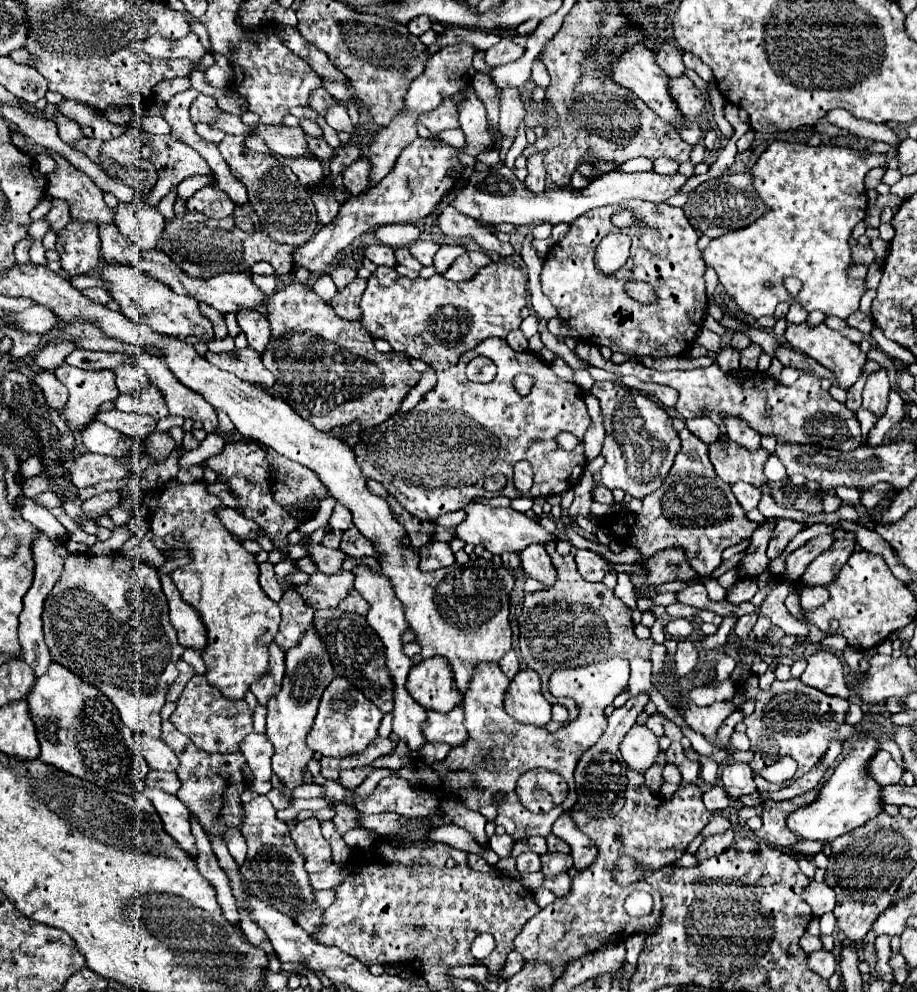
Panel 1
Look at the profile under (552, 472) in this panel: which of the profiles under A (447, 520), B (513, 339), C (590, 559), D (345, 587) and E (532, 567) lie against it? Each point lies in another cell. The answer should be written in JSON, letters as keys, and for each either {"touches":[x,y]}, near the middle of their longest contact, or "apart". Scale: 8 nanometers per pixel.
{"A":{"touches":[448,513]},"B":{"touches":[514,349]},"C":"apart","D":"apart","E":"apart"}

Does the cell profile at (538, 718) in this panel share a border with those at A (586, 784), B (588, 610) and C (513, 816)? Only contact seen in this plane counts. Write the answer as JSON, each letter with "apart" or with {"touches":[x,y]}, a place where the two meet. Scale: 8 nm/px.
{"A":"apart","B":{"touches":[540,684]},"C":{"touches":[512,716]}}

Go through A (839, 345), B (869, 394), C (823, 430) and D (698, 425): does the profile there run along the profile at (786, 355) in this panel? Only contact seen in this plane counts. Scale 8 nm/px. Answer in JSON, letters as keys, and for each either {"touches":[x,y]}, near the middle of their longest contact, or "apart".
{"A":{"touches":[815,359]},"B":"apart","C":{"touches":[811,373]},"D":"apart"}

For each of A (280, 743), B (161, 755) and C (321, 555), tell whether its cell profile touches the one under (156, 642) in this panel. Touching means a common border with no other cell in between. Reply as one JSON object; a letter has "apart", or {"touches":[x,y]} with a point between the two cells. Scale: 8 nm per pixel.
{"A":"apart","B":{"touches":[152,736]},"C":"apart"}

